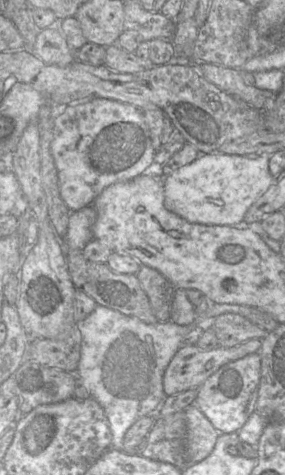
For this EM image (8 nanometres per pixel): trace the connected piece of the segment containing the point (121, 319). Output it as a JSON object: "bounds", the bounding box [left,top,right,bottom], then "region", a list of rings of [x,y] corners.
{"bounds":[77,304,251,455],"region":[[[210,304],[207,311],[189,325],[180,326],[172,321],[147,324],[136,317],[97,305],[90,315],[78,323],[82,346],[77,379],[103,408],[112,435],[112,448],[132,455],[141,454],[138,446],[123,447],[127,430],[139,419],[155,413],[166,398],[164,372],[177,351],[184,346],[185,336],[197,327],[199,320],[215,319],[225,313],[251,315],[251,311],[241,307]]]}

